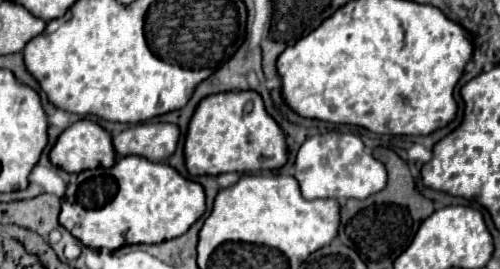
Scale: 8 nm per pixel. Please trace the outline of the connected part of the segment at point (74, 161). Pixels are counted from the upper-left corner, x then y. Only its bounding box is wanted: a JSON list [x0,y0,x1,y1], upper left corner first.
[51,120,117,172]

